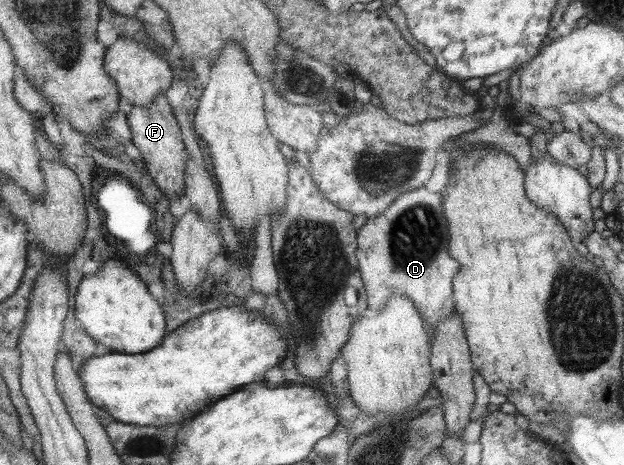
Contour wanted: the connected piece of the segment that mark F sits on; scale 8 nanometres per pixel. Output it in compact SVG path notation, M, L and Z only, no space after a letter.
M161 93L150 107L131 107L133 112L129 122L133 131L133 143L145 160L144 171L150 176L154 185L171 201L187 191L187 165L189 153L182 139L179 119L168 101L167 95Z

